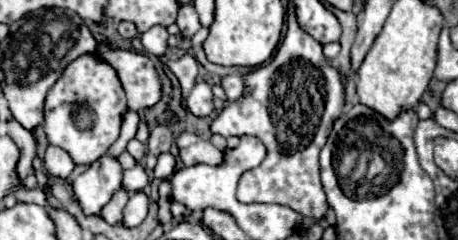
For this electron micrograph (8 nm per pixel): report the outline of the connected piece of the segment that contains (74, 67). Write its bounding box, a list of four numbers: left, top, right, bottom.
[43,53,127,165]

